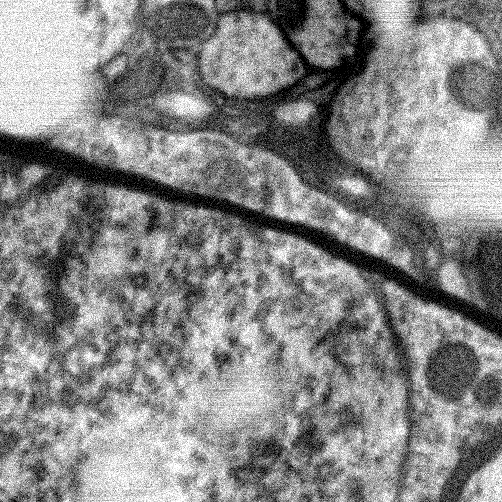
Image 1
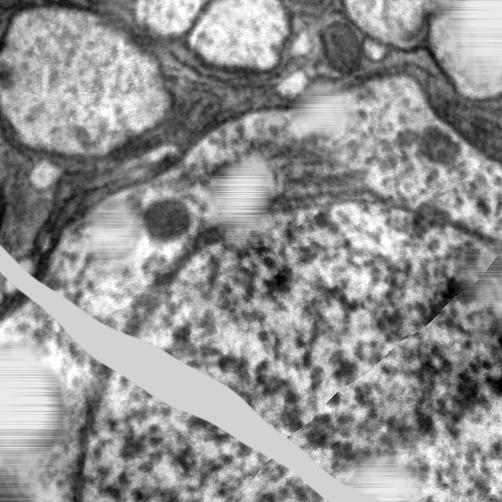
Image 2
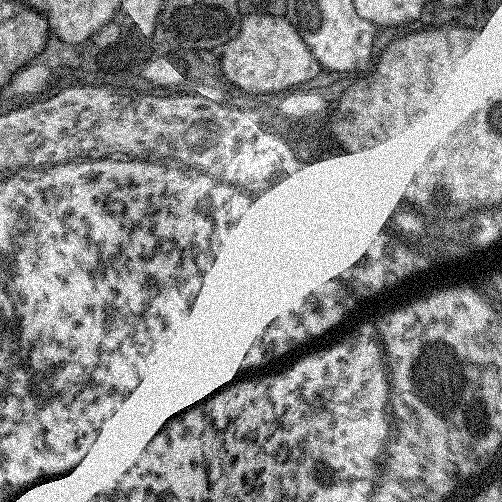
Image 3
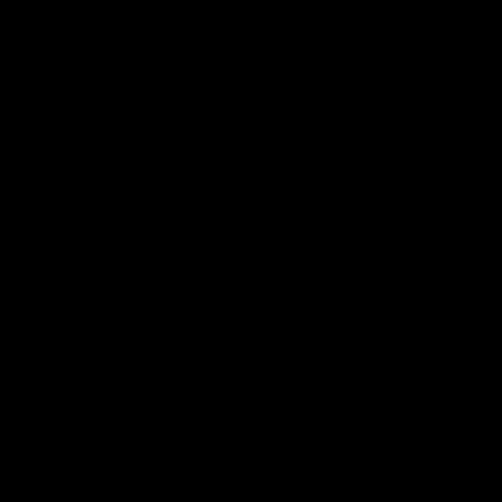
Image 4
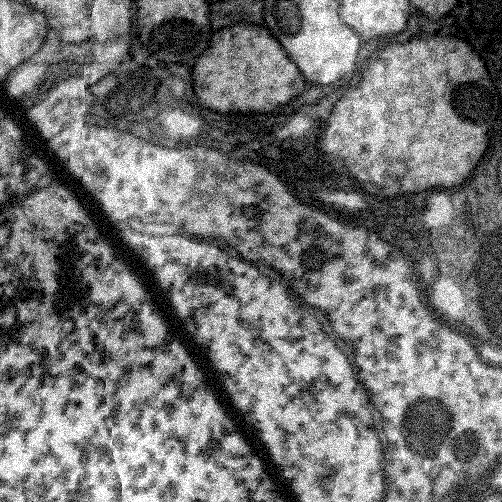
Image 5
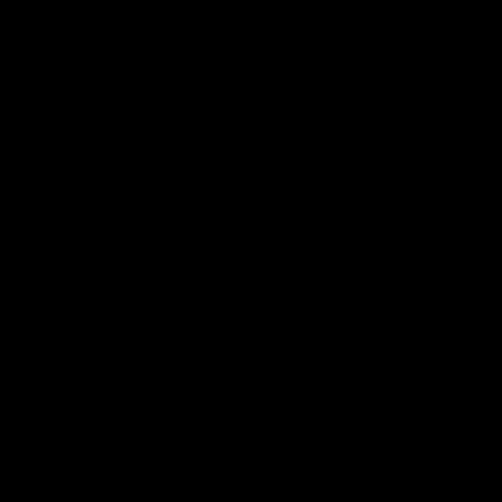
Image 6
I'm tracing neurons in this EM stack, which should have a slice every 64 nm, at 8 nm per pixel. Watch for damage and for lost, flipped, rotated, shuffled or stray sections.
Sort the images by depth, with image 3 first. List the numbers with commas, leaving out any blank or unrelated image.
3, 1, 5, 2

